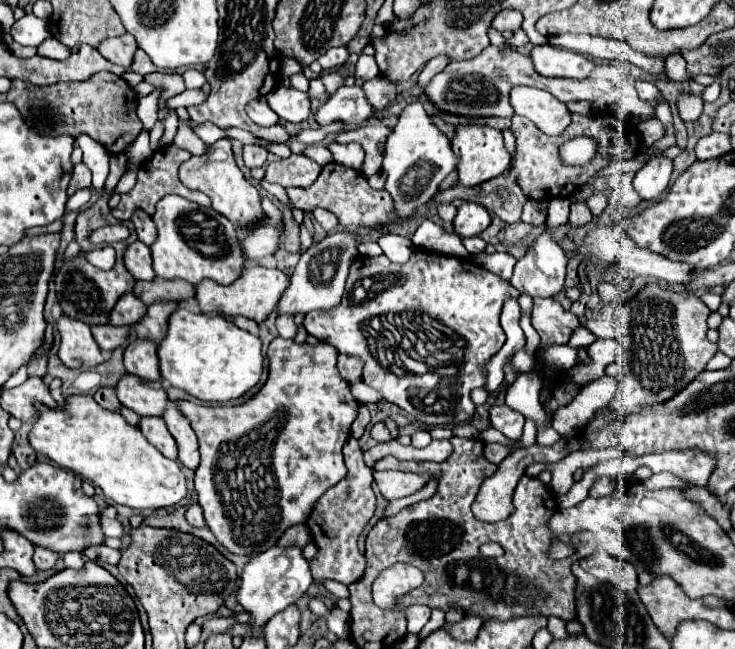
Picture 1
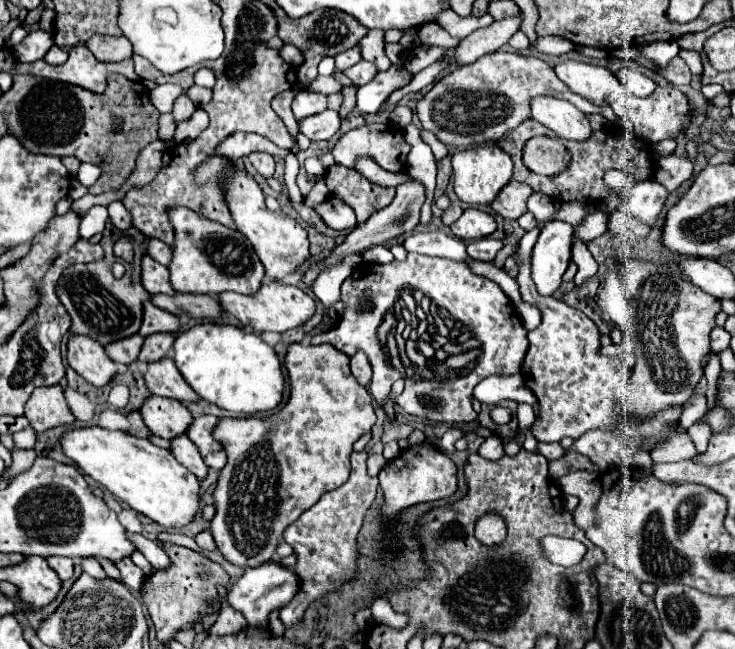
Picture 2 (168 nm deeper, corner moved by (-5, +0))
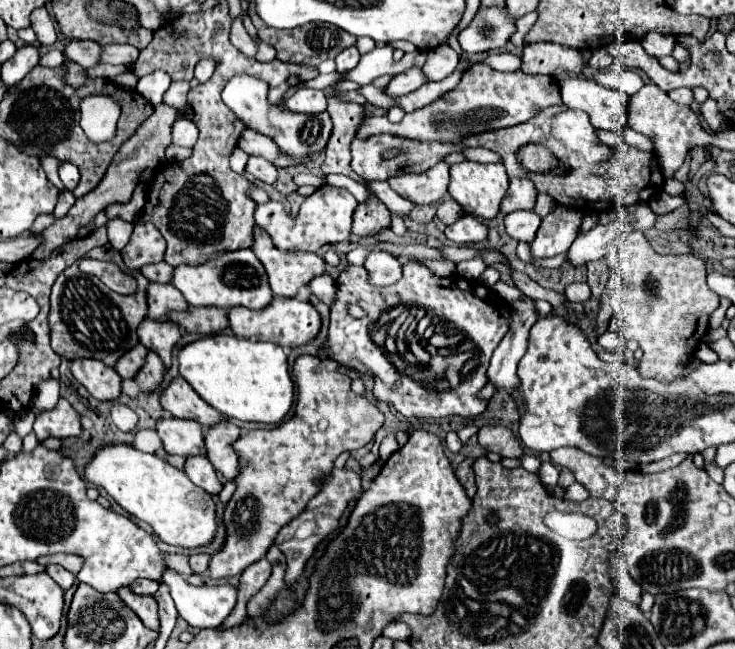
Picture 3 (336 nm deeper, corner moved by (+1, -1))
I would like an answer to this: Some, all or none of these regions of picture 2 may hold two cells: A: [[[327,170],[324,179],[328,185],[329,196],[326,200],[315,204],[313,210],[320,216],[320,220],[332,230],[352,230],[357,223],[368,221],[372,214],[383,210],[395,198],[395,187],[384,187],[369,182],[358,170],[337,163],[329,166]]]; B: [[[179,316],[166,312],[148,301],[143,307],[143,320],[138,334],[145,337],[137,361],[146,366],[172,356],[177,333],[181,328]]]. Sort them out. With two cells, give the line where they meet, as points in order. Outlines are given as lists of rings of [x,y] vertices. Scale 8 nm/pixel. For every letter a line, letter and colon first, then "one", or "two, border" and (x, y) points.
A: two, border (329, 193), (337, 194), (341, 197), (353, 210), (357, 222)
B: two, border (175, 335), (171, 332), (159, 332), (151, 333), (145, 337)

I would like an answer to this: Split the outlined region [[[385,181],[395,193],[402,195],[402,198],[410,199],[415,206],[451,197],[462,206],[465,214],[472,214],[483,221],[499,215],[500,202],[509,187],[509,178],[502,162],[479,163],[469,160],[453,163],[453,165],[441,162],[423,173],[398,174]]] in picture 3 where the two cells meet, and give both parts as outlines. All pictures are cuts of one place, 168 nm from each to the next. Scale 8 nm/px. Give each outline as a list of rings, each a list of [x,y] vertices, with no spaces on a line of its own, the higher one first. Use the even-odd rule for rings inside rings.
[[[464,160],[449,167],[449,176],[448,197],[456,200],[465,214],[472,214],[483,221],[499,215],[500,202],[509,187],[509,178],[502,162],[479,163]]]
[[[446,162],[438,163],[423,173],[406,173],[391,176],[385,181],[402,198],[410,199],[415,206],[426,205],[448,197],[449,167]]]

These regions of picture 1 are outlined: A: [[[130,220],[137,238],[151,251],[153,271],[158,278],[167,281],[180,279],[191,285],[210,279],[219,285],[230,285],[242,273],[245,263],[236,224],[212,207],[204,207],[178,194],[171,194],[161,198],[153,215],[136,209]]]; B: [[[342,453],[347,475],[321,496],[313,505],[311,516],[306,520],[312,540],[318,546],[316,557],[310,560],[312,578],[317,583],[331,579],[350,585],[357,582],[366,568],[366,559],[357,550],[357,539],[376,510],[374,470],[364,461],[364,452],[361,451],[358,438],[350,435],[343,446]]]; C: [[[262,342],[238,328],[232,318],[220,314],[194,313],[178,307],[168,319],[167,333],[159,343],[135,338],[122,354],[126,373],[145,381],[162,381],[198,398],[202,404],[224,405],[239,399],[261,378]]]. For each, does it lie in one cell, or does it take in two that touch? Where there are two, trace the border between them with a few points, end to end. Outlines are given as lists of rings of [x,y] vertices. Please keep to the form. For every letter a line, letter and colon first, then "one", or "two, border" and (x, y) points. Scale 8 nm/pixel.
A: two, border (152, 215), (151, 218), (155, 226), (156, 235), (154, 240), (147, 246)
B: one
C: two, border (158, 343), (156, 355), (160, 380)

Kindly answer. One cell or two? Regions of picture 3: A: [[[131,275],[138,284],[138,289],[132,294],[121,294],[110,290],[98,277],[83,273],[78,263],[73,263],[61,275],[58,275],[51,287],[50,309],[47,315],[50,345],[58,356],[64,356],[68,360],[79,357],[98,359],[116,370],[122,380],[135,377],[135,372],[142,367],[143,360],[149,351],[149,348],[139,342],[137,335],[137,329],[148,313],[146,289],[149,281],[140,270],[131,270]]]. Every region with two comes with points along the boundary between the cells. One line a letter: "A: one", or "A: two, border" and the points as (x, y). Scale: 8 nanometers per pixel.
A: two, border (139, 342), (130, 347), (114, 363), (113, 368)

